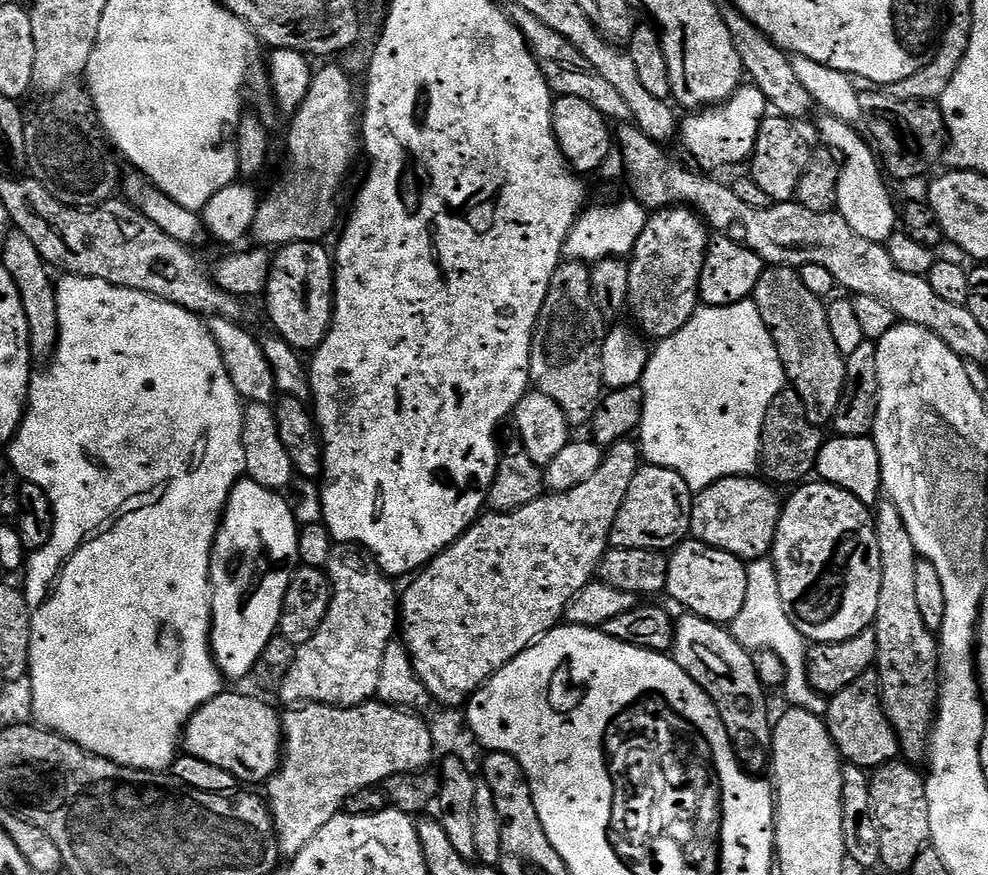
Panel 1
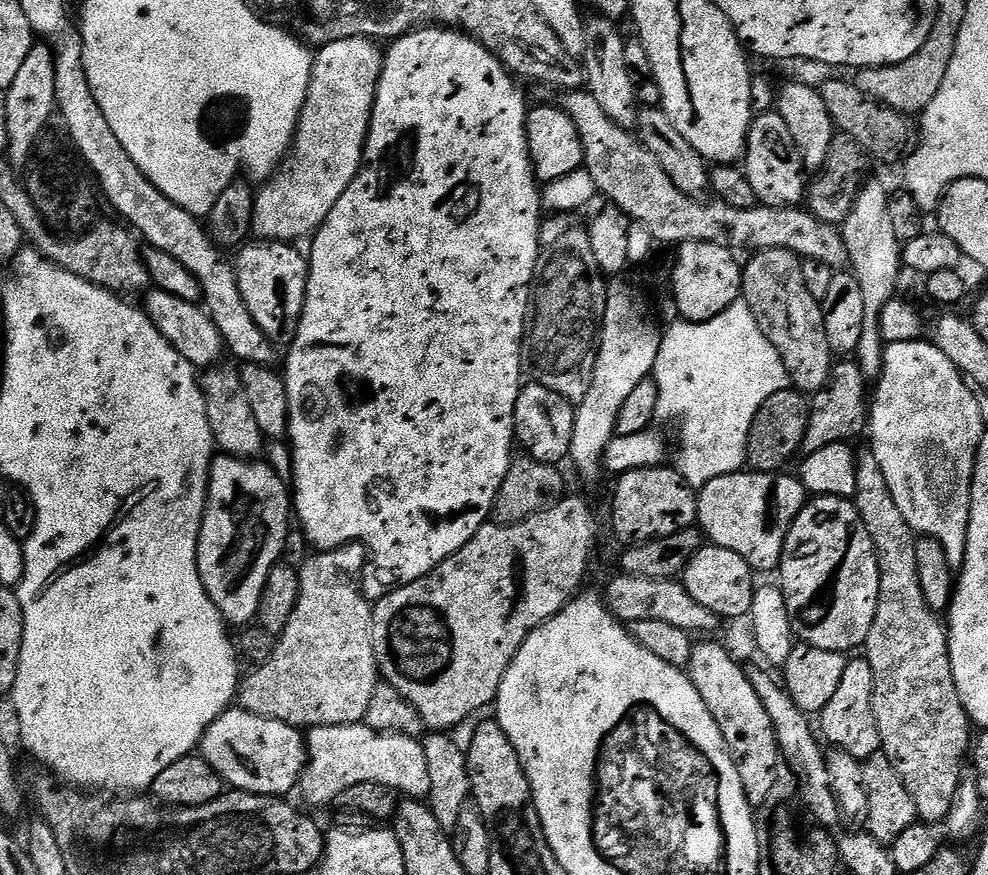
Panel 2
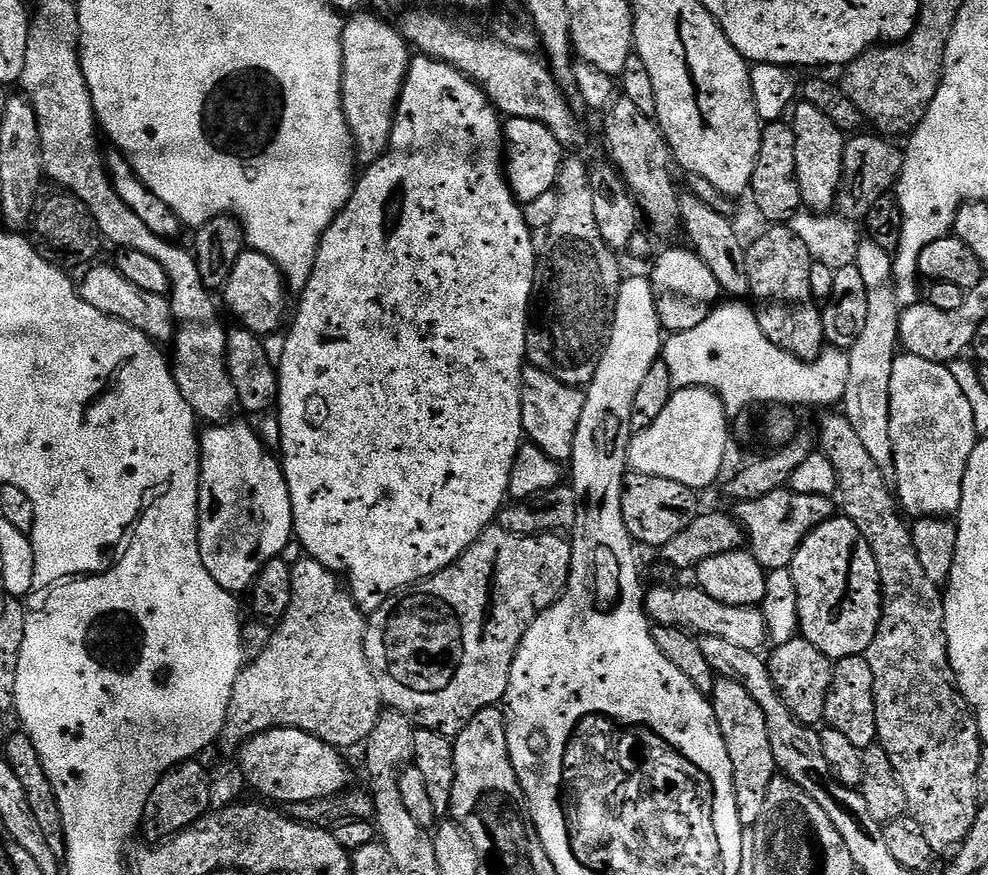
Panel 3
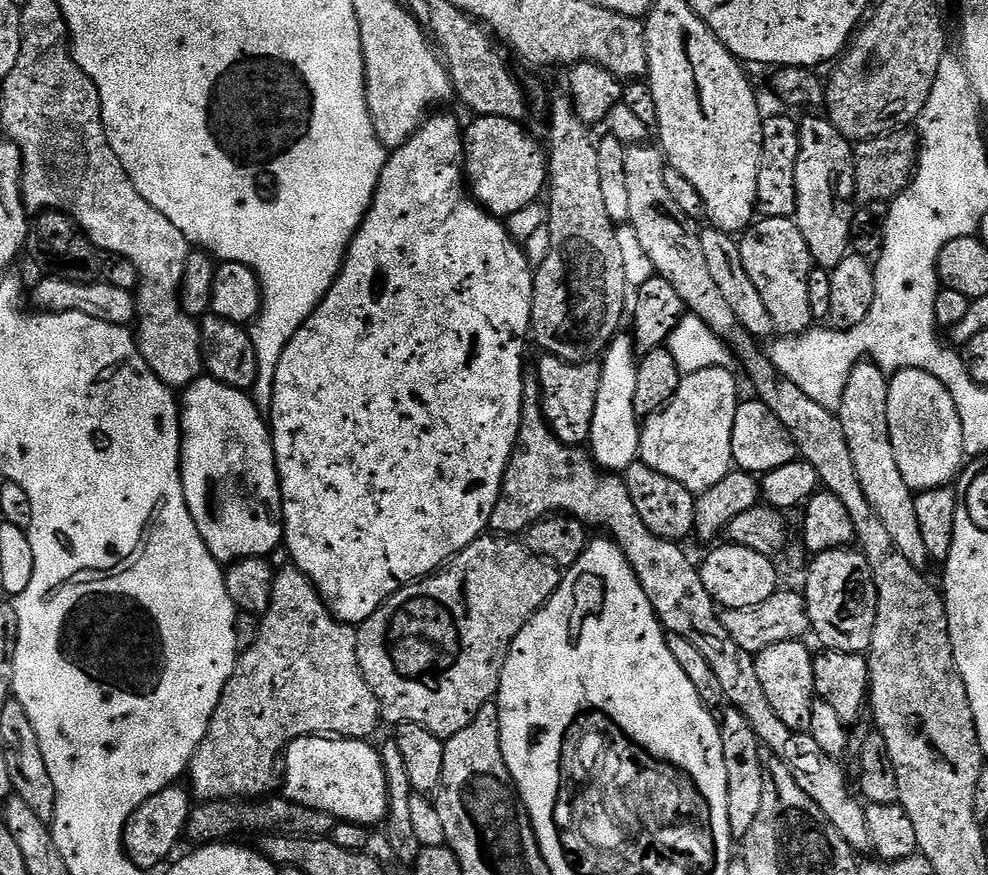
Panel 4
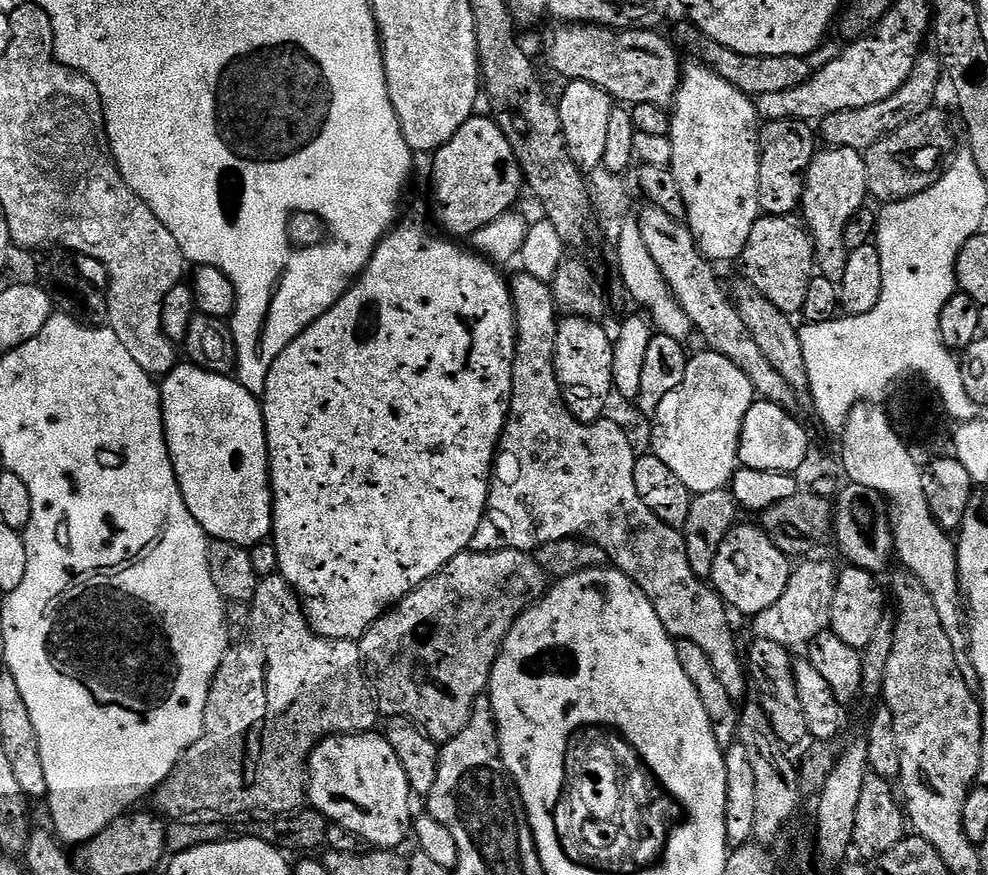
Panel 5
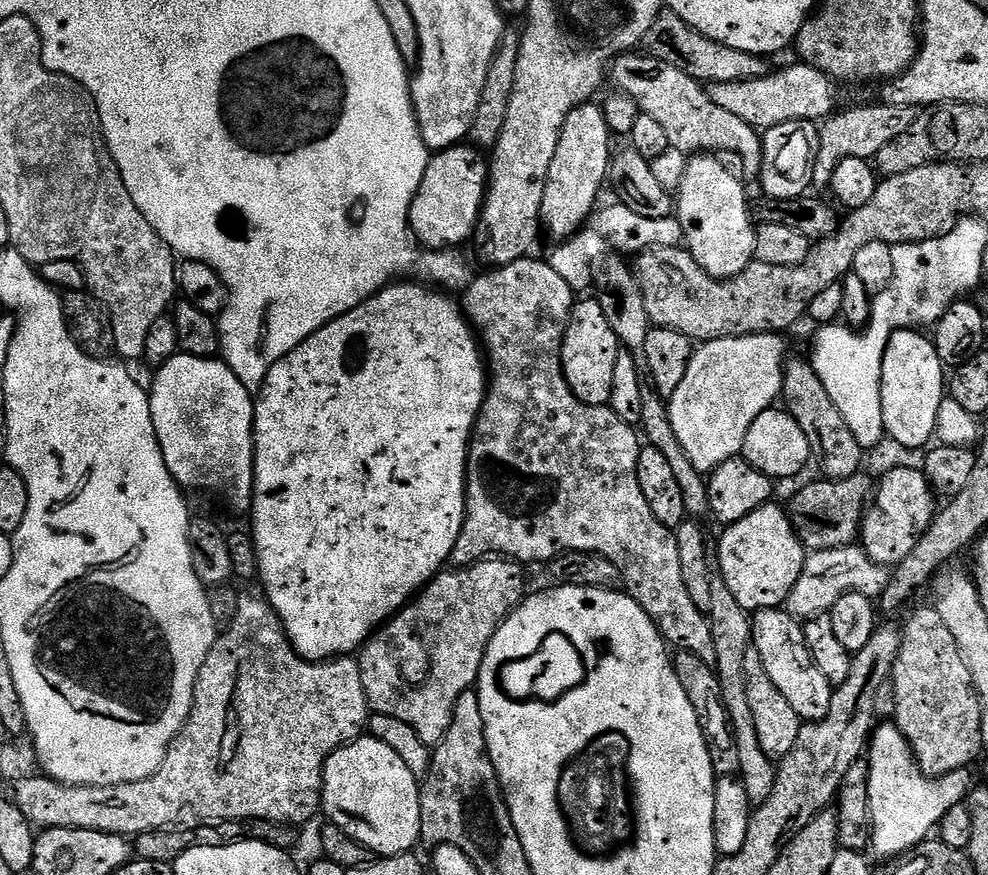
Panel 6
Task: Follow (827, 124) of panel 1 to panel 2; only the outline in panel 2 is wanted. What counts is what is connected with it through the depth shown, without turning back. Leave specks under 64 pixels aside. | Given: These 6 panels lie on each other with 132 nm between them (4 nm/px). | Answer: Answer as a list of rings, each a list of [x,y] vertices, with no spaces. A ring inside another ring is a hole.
[[[865,183],[842,225],[844,248],[848,251],[847,263],[858,286],[862,286],[862,302],[866,302],[864,329],[854,359],[868,382],[875,382],[880,378],[886,347],[880,333],[880,315],[897,295],[896,287],[900,284],[900,272],[902,273],[902,245],[898,238],[894,238],[894,230],[890,226],[889,195],[889,189],[884,189],[882,185]]]

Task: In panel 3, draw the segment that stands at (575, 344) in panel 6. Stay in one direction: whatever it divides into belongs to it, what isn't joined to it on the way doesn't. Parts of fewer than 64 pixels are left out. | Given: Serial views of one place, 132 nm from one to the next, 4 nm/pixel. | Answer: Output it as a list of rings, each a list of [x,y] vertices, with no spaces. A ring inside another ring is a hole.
[[[525,367],[520,379],[520,405],[525,437],[537,444],[551,460],[571,461],[578,422],[582,418],[584,397],[585,393],[581,389],[558,382],[558,378],[537,368]]]

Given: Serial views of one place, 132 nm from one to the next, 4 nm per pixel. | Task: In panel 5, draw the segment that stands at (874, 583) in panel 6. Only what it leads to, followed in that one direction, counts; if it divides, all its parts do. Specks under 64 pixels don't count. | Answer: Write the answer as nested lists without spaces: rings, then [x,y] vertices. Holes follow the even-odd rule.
[[[808,558],[791,569],[786,590],[782,590],[782,598],[774,602],[766,610],[762,610],[751,621],[755,639],[766,642],[778,642],[789,650],[803,649],[812,643],[812,639],[822,631],[821,620],[828,615],[832,589],[836,586],[837,569],[832,569],[824,560]]]

